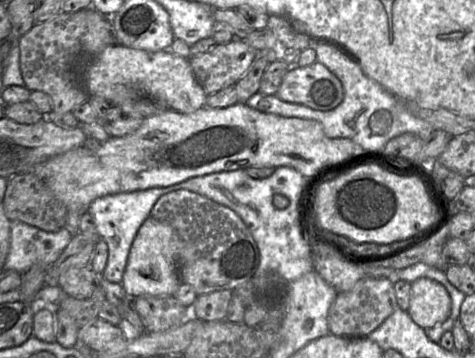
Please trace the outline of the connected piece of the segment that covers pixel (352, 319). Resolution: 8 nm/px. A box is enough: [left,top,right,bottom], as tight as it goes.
[328,276,397,337]

